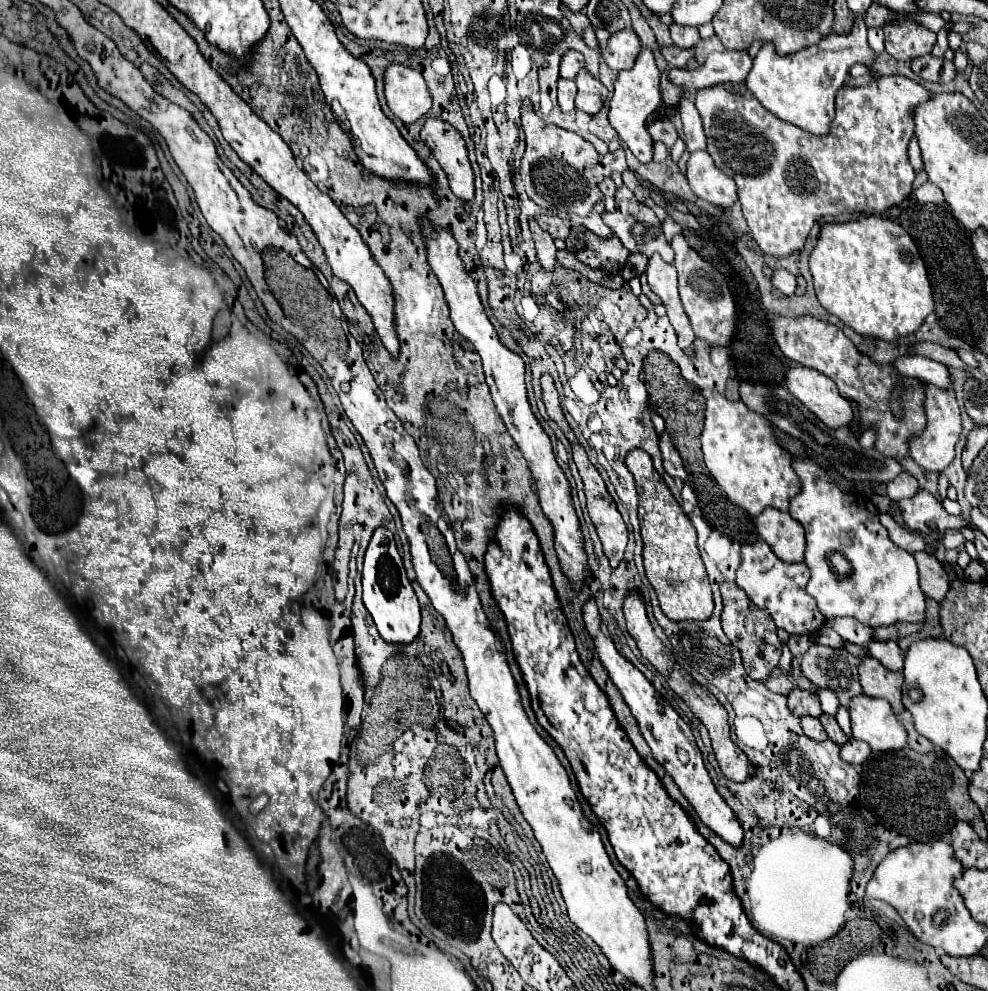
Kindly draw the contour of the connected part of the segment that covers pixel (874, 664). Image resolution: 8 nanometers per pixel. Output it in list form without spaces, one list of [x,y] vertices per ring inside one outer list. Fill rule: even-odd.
[[[864,657],[860,663],[860,685],[866,695],[870,697],[884,697],[888,699],[894,713],[902,713],[904,705],[900,701],[902,689],[902,673],[886,669],[878,659]]]

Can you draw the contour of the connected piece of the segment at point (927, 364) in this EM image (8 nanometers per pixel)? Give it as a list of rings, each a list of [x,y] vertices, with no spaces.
[[[922,355],[900,357],[900,359],[894,361],[894,367],[902,375],[906,375],[906,377],[920,379],[924,383],[936,385],[938,389],[948,389],[948,385],[950,385],[948,367],[942,365],[942,363],[938,363],[938,361],[932,361],[928,357],[922,357]]]

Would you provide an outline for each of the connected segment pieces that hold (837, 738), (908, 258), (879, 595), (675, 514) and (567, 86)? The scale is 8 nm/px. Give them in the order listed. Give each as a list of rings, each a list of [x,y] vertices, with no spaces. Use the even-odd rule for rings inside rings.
[[[822,713],[818,719],[820,719],[820,723],[822,723],[824,731],[828,733],[828,739],[832,739],[836,745],[844,745],[844,743],[848,741],[848,739],[846,739],[846,735],[842,733],[840,725],[836,723],[836,719],[834,719],[832,715],[826,715],[826,713]]]
[[[870,215],[850,223],[822,225],[818,241],[810,253],[810,271],[814,277],[816,297],[822,307],[860,335],[872,335],[884,341],[906,337],[918,331],[926,315],[934,311],[934,297],[926,265],[912,237],[888,217]]]
[[[794,455],[792,467],[802,481],[800,493],[796,497],[792,497],[792,501],[790,501],[790,515],[796,521],[800,521],[804,531],[806,531],[804,563],[808,565],[808,569],[812,573],[810,581],[806,585],[806,593],[816,599],[818,609],[824,615],[824,619],[848,615],[848,617],[858,619],[864,625],[870,625],[870,627],[892,625],[898,621],[908,621],[908,623],[924,621],[924,593],[920,591],[920,585],[918,585],[918,567],[916,567],[914,555],[896,547],[890,541],[888,531],[878,521],[878,509],[870,501],[866,501],[858,495],[842,493],[838,489],[838,485],[830,479],[830,475],[810,457],[796,457]],[[836,551],[842,553],[850,561],[850,565],[852,565],[850,577],[838,577],[830,569],[828,557]]]
[[[632,449],[626,455],[626,467],[634,475],[638,491],[638,519],[644,543],[644,569],[650,585],[656,589],[662,613],[672,621],[708,619],[714,609],[712,589],[696,547],[696,531],[690,519],[670,493],[664,479],[654,469],[652,459],[646,451]]]
[[[558,79],[558,105],[564,113],[574,111],[574,97],[576,97],[576,83],[568,79]]]

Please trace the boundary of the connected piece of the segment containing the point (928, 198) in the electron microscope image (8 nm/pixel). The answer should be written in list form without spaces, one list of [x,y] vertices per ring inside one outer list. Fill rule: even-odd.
[[[926,181],[924,185],[920,185],[914,191],[914,195],[922,203],[942,203],[942,191],[934,183],[930,183],[930,181]]]

